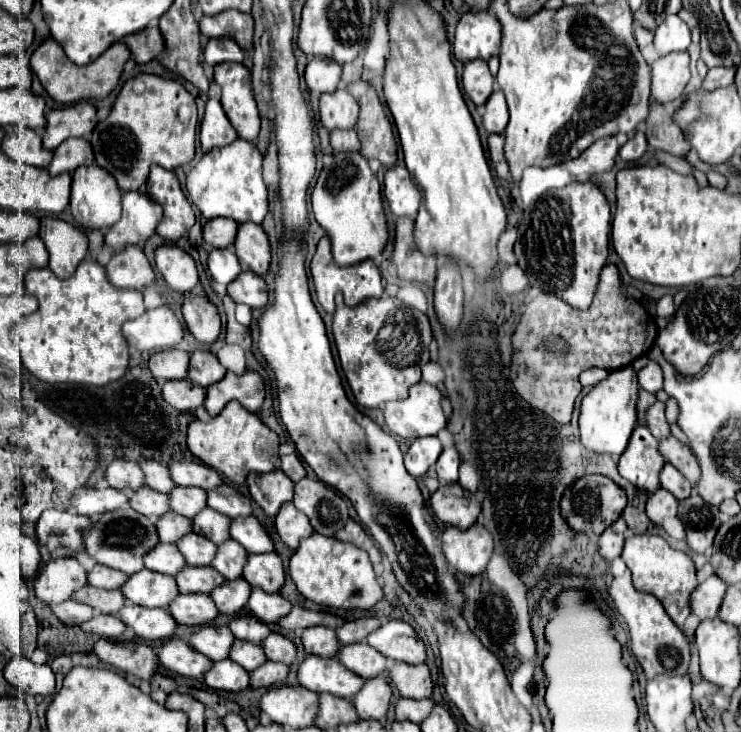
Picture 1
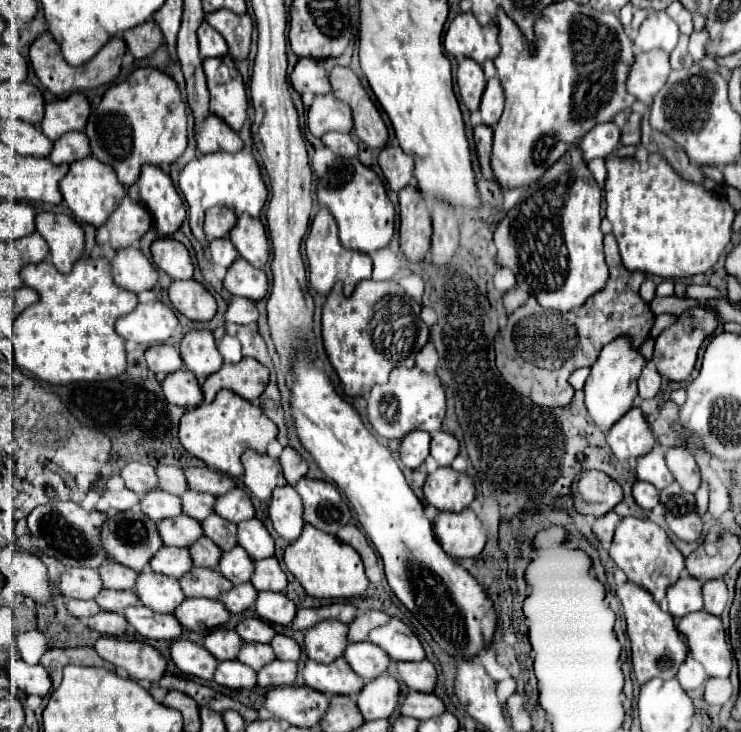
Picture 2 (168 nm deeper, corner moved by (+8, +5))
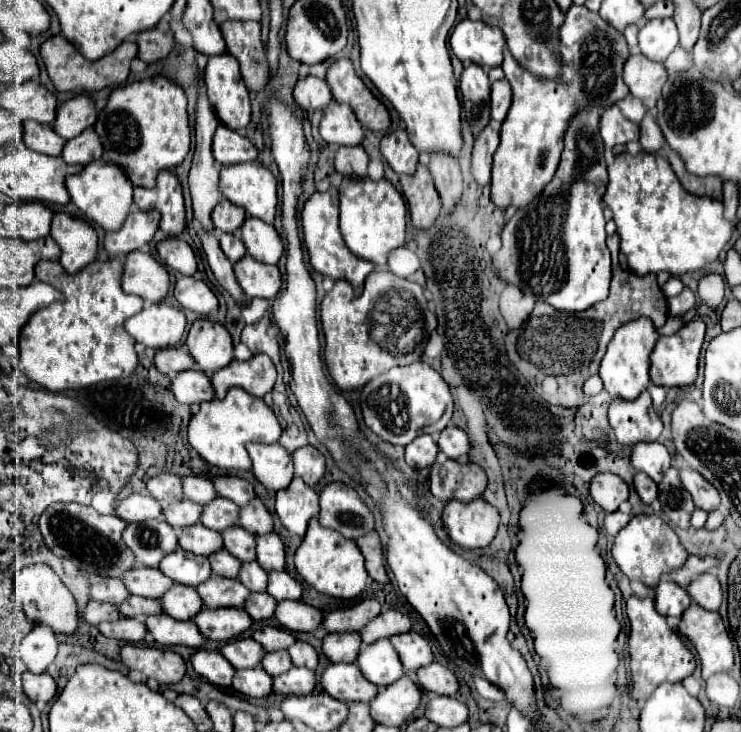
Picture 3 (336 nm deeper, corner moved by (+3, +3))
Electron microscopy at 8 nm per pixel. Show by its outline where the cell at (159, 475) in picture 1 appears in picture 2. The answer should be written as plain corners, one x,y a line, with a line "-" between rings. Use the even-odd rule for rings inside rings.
170,465
158,467
158,479
160,479
158,487
172,495
182,495
188,489
188,481
180,467
170,467

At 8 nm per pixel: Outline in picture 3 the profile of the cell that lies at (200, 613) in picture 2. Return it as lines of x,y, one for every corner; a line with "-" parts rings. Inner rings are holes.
223,607
223,609
201,609
193,617
195,625
199,627
201,635
213,641
227,641
251,627
251,617
247,611
237,607

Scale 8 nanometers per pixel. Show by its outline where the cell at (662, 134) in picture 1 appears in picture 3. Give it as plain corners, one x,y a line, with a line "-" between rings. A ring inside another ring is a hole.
673,149
667,151
667,159
669,159
675,175
679,177
681,185
683,185
689,193
701,195
701,197
715,197
715,199
721,201
721,183
723,183
723,181
721,181
719,177
711,175
711,177
701,177
701,179
699,179
699,177
695,177
695,175
691,175
691,173
685,169
683,159
681,159
681,157
677,155
677,151
673,151

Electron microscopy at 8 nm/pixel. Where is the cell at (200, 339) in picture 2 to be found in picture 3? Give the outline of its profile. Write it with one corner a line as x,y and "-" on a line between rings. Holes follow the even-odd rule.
197,319
185,341
187,351
197,363
197,369
211,375
233,361
233,341
229,331
213,321

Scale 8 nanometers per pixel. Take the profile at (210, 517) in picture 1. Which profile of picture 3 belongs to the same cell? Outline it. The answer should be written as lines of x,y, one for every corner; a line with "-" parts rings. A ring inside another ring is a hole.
227,527
223,533
223,547
241,561
255,559
255,535
247,533
243,527

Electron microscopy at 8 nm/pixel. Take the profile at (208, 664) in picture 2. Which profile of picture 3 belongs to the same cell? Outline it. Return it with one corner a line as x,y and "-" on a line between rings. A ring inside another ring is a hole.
197,649
191,655
191,665
195,673
209,679
209,683
217,687
229,687
235,675
235,669
231,667
231,663
227,663
227,659
223,659
223,655
219,655
219,651

